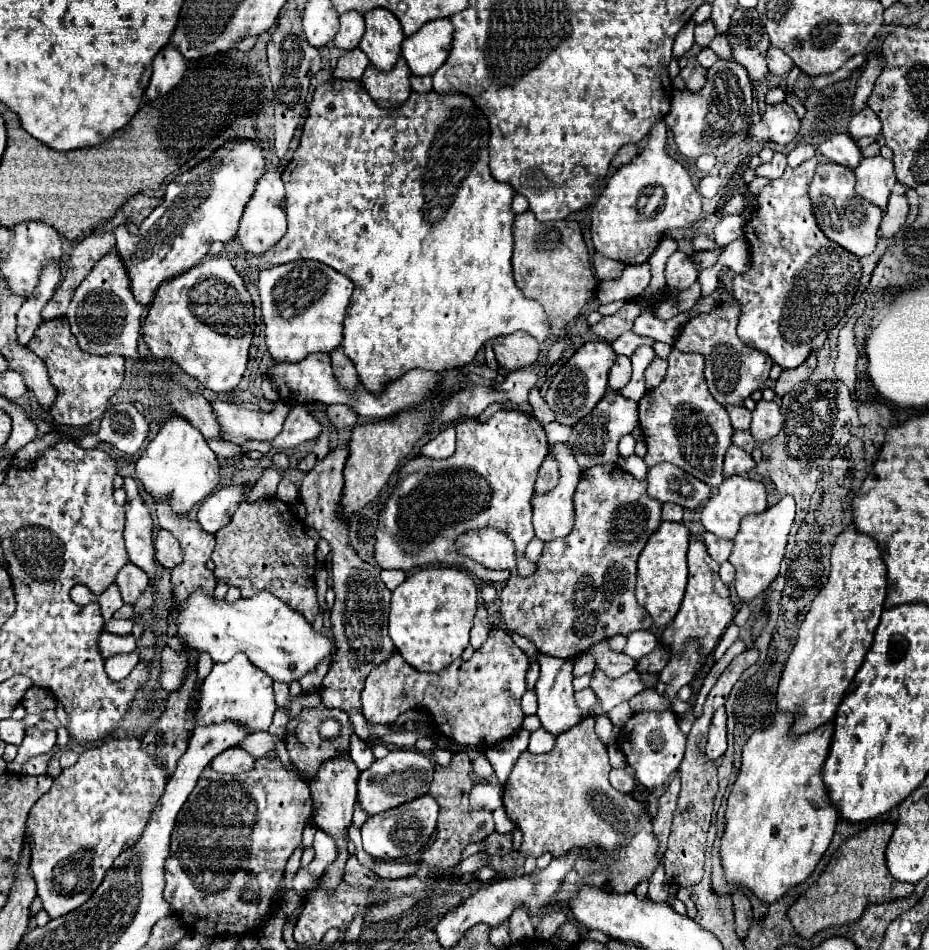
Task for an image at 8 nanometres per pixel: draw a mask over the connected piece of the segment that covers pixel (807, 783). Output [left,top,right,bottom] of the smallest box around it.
[719,710,839,904]

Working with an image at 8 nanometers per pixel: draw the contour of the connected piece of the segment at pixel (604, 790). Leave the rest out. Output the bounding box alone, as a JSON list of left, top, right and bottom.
[503,716,657,892]

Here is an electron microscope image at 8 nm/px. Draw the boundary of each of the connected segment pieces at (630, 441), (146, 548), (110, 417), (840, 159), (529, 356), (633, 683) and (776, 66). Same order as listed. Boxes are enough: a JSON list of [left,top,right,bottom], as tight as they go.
[[619,434,637,458],[123,478,157,582],[77,402,149,456],[819,134,863,168],[493,330,539,370],[591,670,645,712],[767,46,793,76]]

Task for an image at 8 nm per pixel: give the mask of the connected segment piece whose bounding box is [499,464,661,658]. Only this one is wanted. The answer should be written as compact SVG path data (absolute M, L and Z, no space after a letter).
M601 464L581 474L575 496L575 524L573 530L557 540L545 542L543 554L531 576L511 576L499 594L501 614L509 634L519 634L531 640L539 652L557 658L577 658L593 644L613 638L615 634L631 634L635 630L651 628L651 616L637 604L635 574L637 556L647 544L649 536L661 524L661 504L647 496L647 482L635 480L617 464Z

